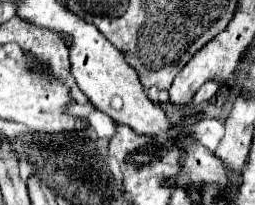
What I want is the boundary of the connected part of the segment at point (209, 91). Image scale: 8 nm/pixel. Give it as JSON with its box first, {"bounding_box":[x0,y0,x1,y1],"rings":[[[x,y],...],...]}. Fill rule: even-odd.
{"bounding_box":[192,79,220,105],"rings":[[[210,79],[210,81],[206,81],[206,83],[200,87],[200,91],[196,93],[196,97],[194,97],[194,103],[192,103],[192,105],[200,105],[202,101],[212,99],[212,97],[216,95],[216,91],[220,89],[220,85],[218,85],[218,83],[220,83],[218,79]]]}

